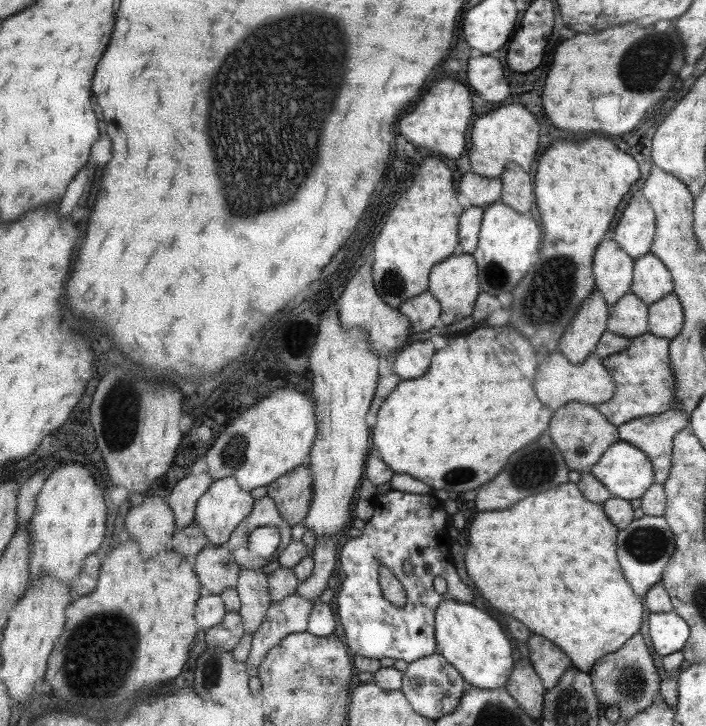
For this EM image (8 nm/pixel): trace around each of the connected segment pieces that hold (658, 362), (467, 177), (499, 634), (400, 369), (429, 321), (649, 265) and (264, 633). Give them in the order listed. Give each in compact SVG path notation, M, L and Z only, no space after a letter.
M642 334L631 340L628 349L604 357L606 368L617 384L617 390L607 403L597 405L597 410L614 426L620 426L634 418L663 414L672 409L675 372L671 365L670 342L666 338L656 338L654 334Z
M466 168L459 181L464 200L468 206L487 207L501 198L502 181L500 177L486 178Z
M442 601L436 612L436 639L437 652L460 671L467 685L481 689L504 687L513 672L512 642L490 614L472 604Z
M430 339L425 342L418 341L404 347L397 354L393 364L393 371L402 380L424 376L430 368L435 351L434 344Z
M429 290L404 302L398 310L409 318L411 324L409 331L412 335L440 325L441 302L438 302Z
M648 253L638 258L634 270L633 292L648 305L659 302L672 294L673 276L655 254Z
M296 593L287 596L279 601L272 601L268 612L265 614L265 621L253 633L253 641L251 644L251 651L246 661L246 666L251 666L253 672L257 666L265 660L266 654L269 650L276 646L284 637L289 634L301 633L309 628L309 618L313 610L314 602L310 599L302 598Z

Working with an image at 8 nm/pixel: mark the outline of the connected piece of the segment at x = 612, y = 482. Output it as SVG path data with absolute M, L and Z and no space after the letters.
M626 441L616 442L590 473L602 481L614 497L627 501L644 497L656 483L649 455Z

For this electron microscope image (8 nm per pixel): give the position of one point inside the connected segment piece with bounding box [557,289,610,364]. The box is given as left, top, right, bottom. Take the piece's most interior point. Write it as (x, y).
(581, 338)

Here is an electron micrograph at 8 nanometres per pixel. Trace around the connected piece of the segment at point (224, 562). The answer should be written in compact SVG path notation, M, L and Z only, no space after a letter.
M207 544L193 561L203 586L203 597L236 588L240 566L230 549L223 545Z

